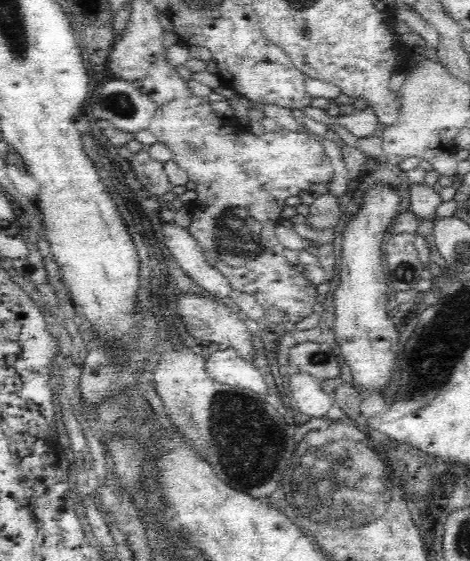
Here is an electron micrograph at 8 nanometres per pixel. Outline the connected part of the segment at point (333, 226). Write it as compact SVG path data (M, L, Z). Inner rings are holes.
M330 193L317 197L305 216L304 223L311 229L315 231L327 231L328 229L333 232L339 228L339 223L343 218L339 200Z

